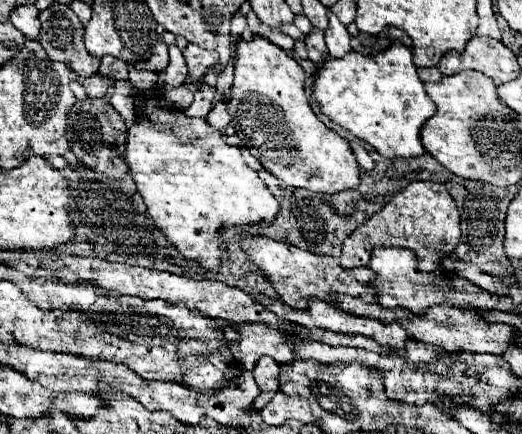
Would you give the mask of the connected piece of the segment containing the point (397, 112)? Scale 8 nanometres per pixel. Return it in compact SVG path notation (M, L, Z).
M394 43L390 49L374 57L364 57L354 51L350 51L344 59L328 57L314 75L314 99L316 105L320 107L320 113L330 117L336 125L348 129L354 137L372 145L386 159L394 157L408 159L426 153L420 141L420 129L436 113L436 105L428 97L422 81L418 79L418 69L412 61L412 51L402 43Z

